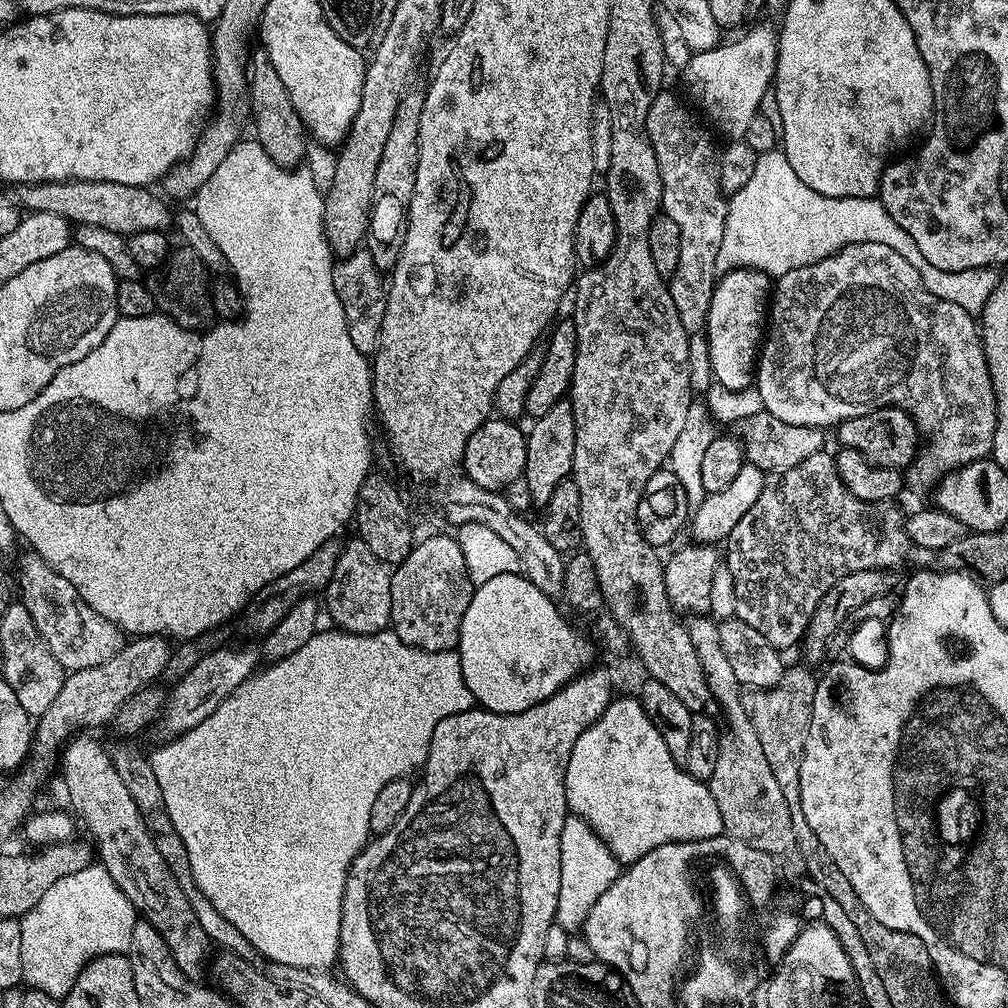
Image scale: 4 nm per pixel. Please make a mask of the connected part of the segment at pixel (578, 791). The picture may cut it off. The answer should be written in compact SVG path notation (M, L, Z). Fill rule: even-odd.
M635 695L624 696L621 700L620 697L613 699L612 703L606 706L603 714L588 725L588 729L580 735L578 742L574 742L574 750L570 750L570 758L566 762L564 785L566 786L569 813L583 818L602 838L602 842L606 842L606 846L624 866L633 864L635 860L642 858L642 854L646 854L658 846L669 844L675 840L689 839L688 824L692 824L696 820L696 788L698 788L698 782L689 772L684 771L681 765L676 764L674 758L670 758L670 750L666 750L666 742L662 742L662 734L658 734L654 722L650 722L650 718L645 714L644 708Z

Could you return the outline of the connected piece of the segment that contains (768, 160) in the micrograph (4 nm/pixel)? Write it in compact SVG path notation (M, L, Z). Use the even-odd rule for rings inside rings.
M773 150L761 152L757 155L754 175L742 186L742 190L731 193L728 200L728 213L726 214L726 230L722 230L722 246L718 246L718 258L716 259L716 271L723 274L734 268L753 268L764 272L770 278L779 278L782 274L790 274L798 266L810 266L838 250L842 250L847 244L861 244L862 242L882 242L882 246L890 246L897 254L902 254L914 270L922 278L926 290L930 294L938 294L938 298L946 298L946 302L954 302L954 306L962 306L962 310L979 314L988 304L990 294L998 286L1002 272L999 267L971 268L970 270L938 270L934 262L930 262L918 250L914 238L886 214L879 198L867 196L866 198L830 198L810 190L784 157L783 151Z

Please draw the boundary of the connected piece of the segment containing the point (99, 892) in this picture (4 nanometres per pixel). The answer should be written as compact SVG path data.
M93 862L74 874L66 874L66 878L54 882L54 886L50 886L50 890L46 890L46 894L38 898L38 906L19 917L22 930L23 983L28 988L37 988L44 994L50 994L55 1000L63 1001L65 994L74 986L77 974L88 961L95 956L128 953L137 919L135 906L130 898L126 898L126 894L122 894L122 890L118 890L118 882L110 878L103 864Z

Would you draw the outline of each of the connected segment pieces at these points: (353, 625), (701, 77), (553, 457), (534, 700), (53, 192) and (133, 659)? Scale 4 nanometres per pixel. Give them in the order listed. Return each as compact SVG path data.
M352 538L348 545L345 543L341 547L334 574L322 592L323 603L328 603L328 616L334 622L332 624L354 635L372 635L385 631L392 622L391 585L392 572L389 565L382 563L378 554L373 554L370 546L366 546L366 542Z
M760 24L741 40L721 42L705 52L693 52L690 62L682 69L689 94L729 141L743 140L750 122L761 111L760 103L774 84L777 47L777 29Z
M571 399L556 400L554 406L550 406L550 410L546 410L546 414L535 417L531 423L532 429L529 427L526 432L528 445L526 446L526 466L522 484L528 487L529 498L537 506L543 506L550 502L550 494L572 474L576 423Z
M520 572L498 574L490 578L490 582L475 585L470 606L466 606L466 614L462 614L458 651L462 678L473 701L485 712L518 714L530 710L530 706L538 706L538 702L550 698L593 663L591 642L578 629L571 628L552 604L555 604L553 597L542 594L542 590Z
M58 179L23 185L19 189L18 200L28 212L58 214L67 217L73 225L102 226L102 230L114 230L119 236L127 238L142 230L162 232L173 227L174 212L168 209L169 201L163 195L155 196L152 191L148 186L122 186L122 182Z
M140 634L129 639L124 648L118 650L114 658L110 658L110 662L102 662L102 666L90 666L86 670L68 672L64 677L62 690L58 690L58 698L54 698L46 714L35 721L31 755L55 765L58 753L73 733L77 730L96 730L92 728L106 723L107 720L109 723L115 717L120 704L130 698L130 694L159 681L164 675L164 667L172 649L173 645L159 634Z

